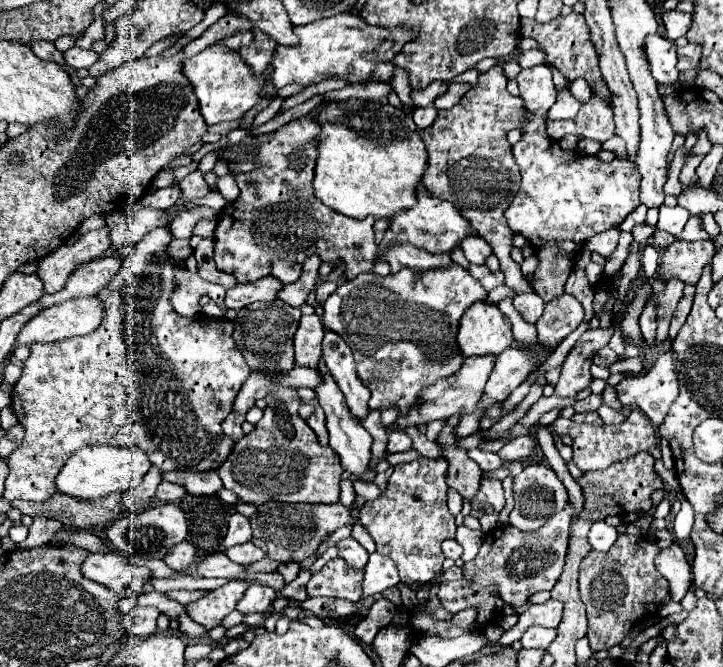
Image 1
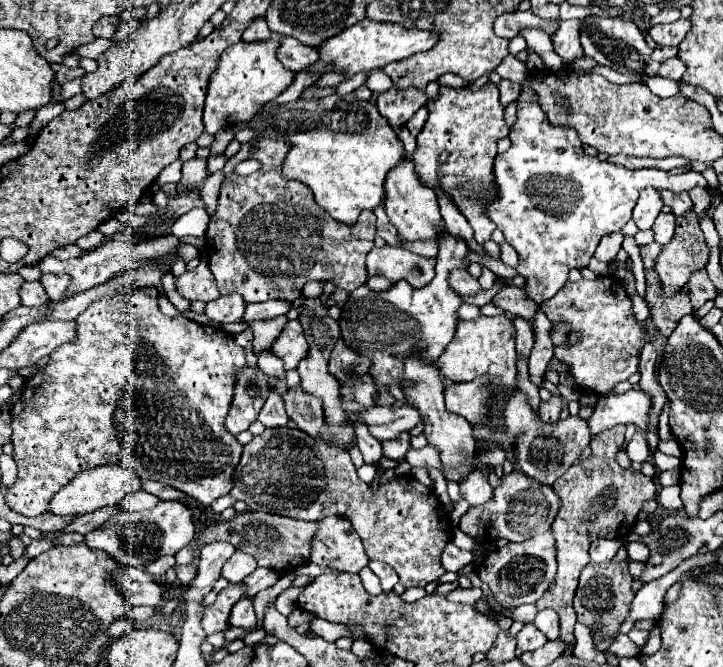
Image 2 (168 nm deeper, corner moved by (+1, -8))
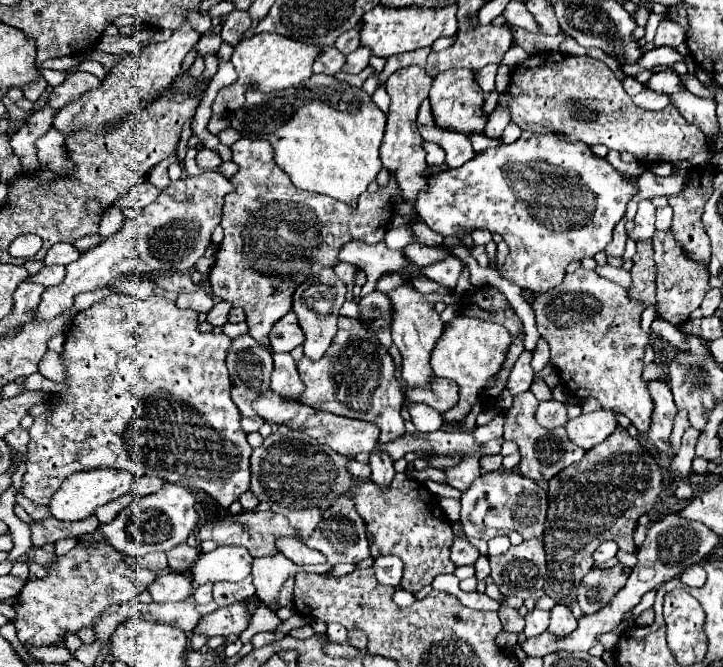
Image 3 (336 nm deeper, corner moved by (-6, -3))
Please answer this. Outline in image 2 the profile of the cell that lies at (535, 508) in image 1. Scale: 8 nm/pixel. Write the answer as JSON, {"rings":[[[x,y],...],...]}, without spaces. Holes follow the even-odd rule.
{"rings":[[[513,470],[511,474],[505,474],[501,478],[499,486],[493,488],[493,498],[487,504],[473,506],[461,516],[459,530],[477,540],[489,536],[491,540],[507,538],[509,542],[523,542],[529,536],[547,532],[555,520],[557,508],[559,508],[559,500],[551,486],[537,484],[535,480],[529,480],[529,476],[525,476],[523,472]]]}

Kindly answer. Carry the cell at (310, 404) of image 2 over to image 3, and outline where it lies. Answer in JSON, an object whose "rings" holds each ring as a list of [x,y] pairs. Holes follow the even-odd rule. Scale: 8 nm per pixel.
{"rings":[[[274,353],[274,373],[272,373],[272,391],[282,395],[282,399],[298,401],[304,393],[304,383],[296,371],[296,363],[290,353]]]}

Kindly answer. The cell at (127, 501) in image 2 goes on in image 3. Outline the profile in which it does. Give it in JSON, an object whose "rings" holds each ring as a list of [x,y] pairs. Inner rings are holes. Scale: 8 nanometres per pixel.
{"rings":[[[122,495],[120,499],[114,499],[112,503],[106,503],[104,507],[100,507],[100,511],[96,511],[96,517],[100,519],[100,523],[104,525],[104,523],[108,523],[108,521],[112,521],[126,505],[130,505],[132,501],[134,501],[136,497],[134,495]]]}

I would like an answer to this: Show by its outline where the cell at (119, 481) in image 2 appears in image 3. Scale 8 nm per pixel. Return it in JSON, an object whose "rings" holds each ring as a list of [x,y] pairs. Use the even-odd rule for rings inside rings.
{"rings":[[[92,469],[92,471],[80,471],[80,473],[74,473],[70,475],[62,487],[54,493],[52,501],[50,501],[50,513],[56,517],[56,519],[62,519],[62,521],[82,521],[86,517],[90,517],[96,507],[128,493],[134,485],[134,477],[132,473],[124,471],[124,469]]]}

